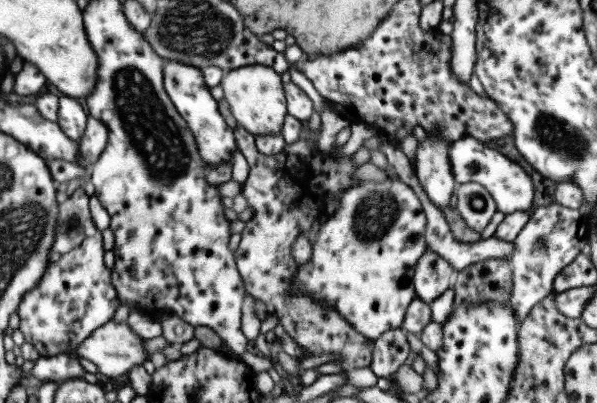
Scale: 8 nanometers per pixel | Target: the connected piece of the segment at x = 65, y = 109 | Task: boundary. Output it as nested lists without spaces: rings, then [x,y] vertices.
[[[69,96],[58,99],[58,121],[62,133],[69,139],[79,143],[85,134],[88,111],[83,100]]]

